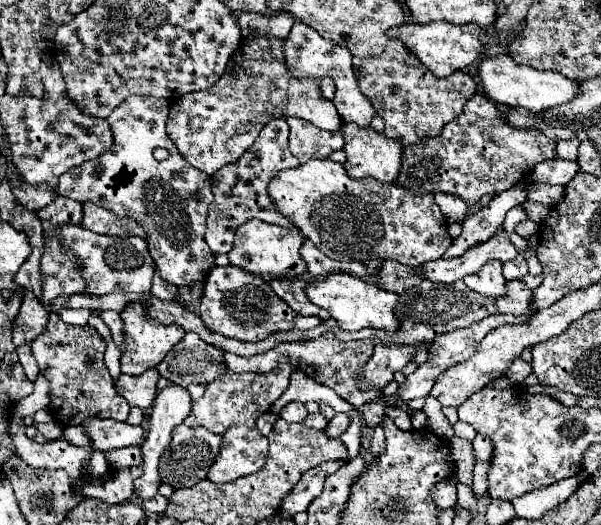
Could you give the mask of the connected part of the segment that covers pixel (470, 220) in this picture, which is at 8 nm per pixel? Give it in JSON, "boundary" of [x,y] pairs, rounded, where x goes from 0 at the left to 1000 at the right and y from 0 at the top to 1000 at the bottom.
{"boundary":[[[880,349],[874,356],[844,360],[837,364],[837,371],[817,379],[810,394],[800,394],[794,406],[777,410],[770,421],[770,444],[760,455],[754,455],[737,490],[764,490],[794,463],[824,451],[827,440],[837,436],[840,406],[860,394],[864,387],[877,383],[877,368],[880,368]]]}

